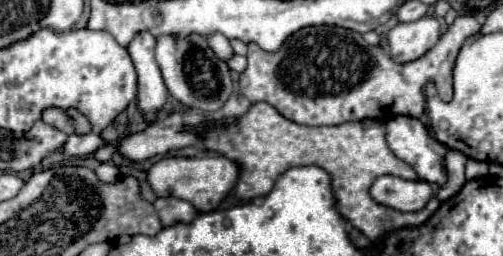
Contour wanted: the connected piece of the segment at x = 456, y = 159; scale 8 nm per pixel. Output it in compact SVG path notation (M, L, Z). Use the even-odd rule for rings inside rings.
M448 151L446 153L446 183L440 187L438 191L438 201L450 199L452 195L456 195L456 191L460 191L460 187L466 183L464 179L464 165L466 165L466 155L462 155L460 151Z

